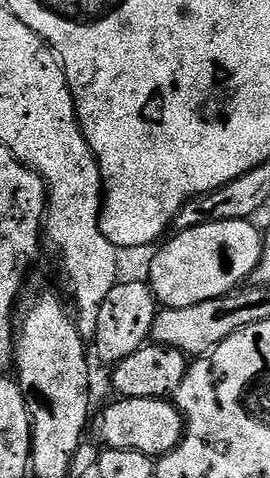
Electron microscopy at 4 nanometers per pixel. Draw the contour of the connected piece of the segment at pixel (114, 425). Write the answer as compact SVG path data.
M155 397L154 399L116 399L100 414L95 414L95 440L104 449L129 449L153 459L165 457L184 438L184 417L171 400Z

